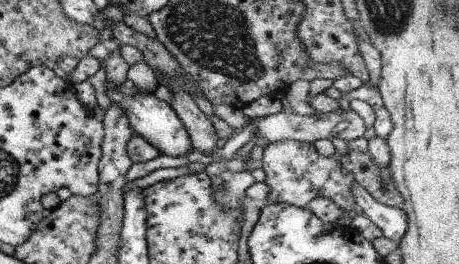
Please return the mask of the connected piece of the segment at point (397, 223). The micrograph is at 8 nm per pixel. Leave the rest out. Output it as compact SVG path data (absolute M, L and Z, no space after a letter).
M355 182L351 189L357 209L368 217L381 231L396 243L408 230L408 215L403 208L378 202L362 185Z

